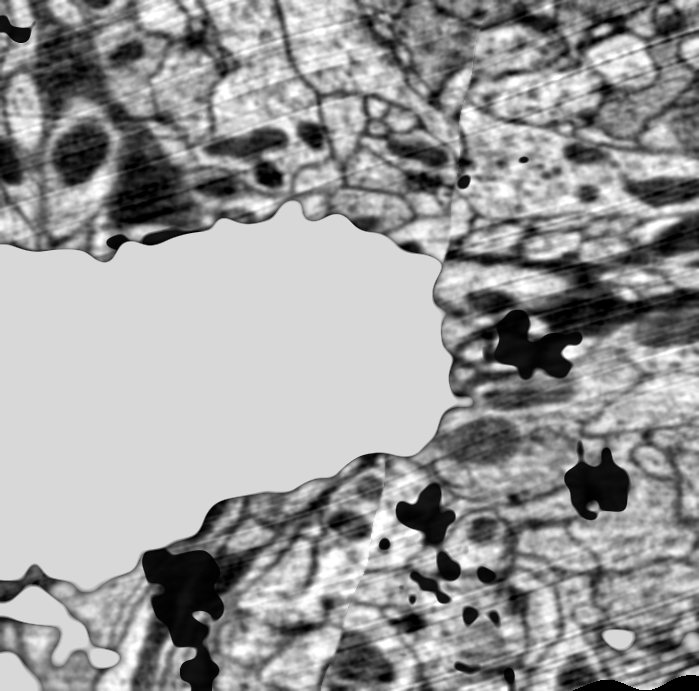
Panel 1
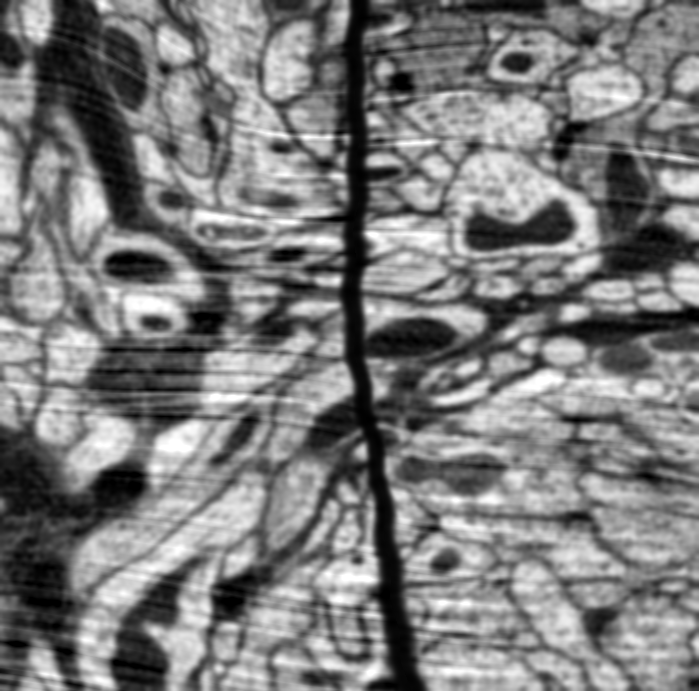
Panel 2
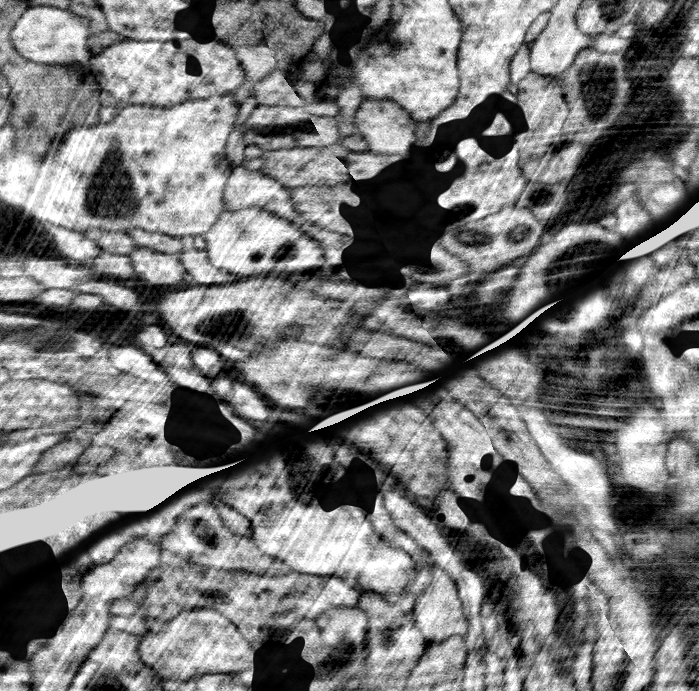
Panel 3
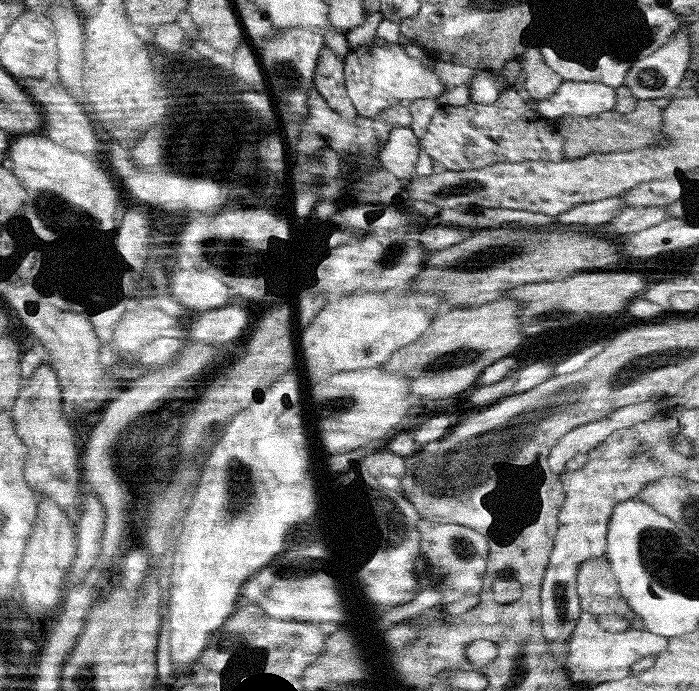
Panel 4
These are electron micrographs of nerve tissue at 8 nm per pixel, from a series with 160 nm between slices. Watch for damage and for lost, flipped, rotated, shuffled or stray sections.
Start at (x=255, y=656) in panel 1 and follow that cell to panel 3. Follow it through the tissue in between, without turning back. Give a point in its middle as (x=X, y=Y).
(x=438, y=613)

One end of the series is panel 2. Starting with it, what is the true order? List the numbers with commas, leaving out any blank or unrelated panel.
2, 3, 1, 4

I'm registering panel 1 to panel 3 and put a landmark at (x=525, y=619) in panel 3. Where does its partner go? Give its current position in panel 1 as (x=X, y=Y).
(x=151, y=650)

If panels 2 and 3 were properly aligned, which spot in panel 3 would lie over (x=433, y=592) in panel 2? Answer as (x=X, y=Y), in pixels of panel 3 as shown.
(x=218, y=567)

